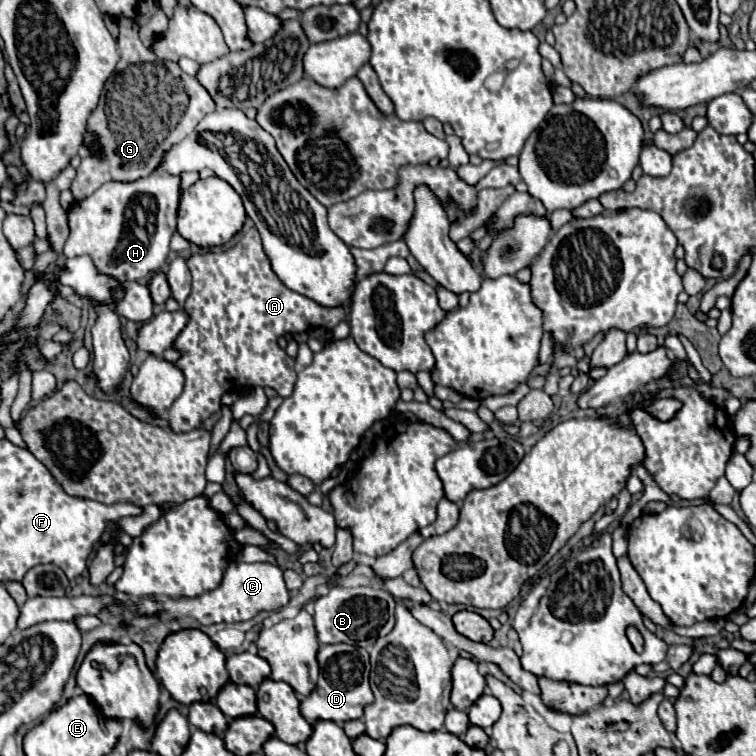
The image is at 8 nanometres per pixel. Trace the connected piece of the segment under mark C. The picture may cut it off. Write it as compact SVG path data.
M230 562L222 582L218 584L216 590L210 590L198 598L138 598L136 602L130 602L130 606L140 606L144 614L154 614L156 606L164 606L172 618L186 618L192 616L200 620L202 624L214 624L214 622L242 622L254 618L258 612L274 612L284 608L290 602L290 592L286 588L282 570L272 564L240 564L240 562Z

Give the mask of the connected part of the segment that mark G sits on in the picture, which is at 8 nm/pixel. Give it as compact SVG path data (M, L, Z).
M126 16L118 20L120 62L114 76L108 78L96 110L88 118L88 130L100 134L104 158L84 158L70 186L76 200L86 198L102 182L130 182L148 176L160 164L160 154L168 146L184 140L198 122L214 112L214 100L208 90L192 76L184 74L176 62L160 60L138 38L138 24Z

